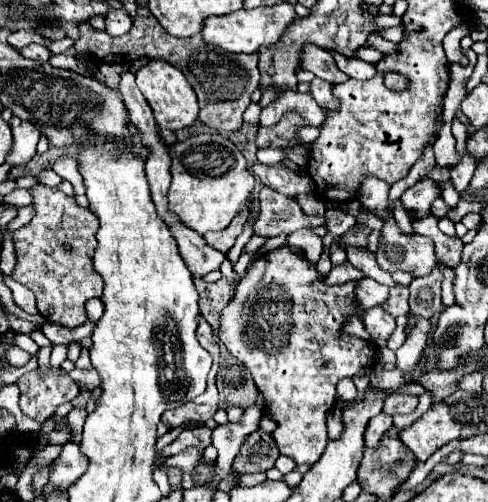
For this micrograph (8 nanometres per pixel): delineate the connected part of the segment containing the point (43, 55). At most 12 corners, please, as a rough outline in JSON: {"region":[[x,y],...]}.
{"region":[[36,43],[20,49],[22,57],[48,61],[50,51]]}

